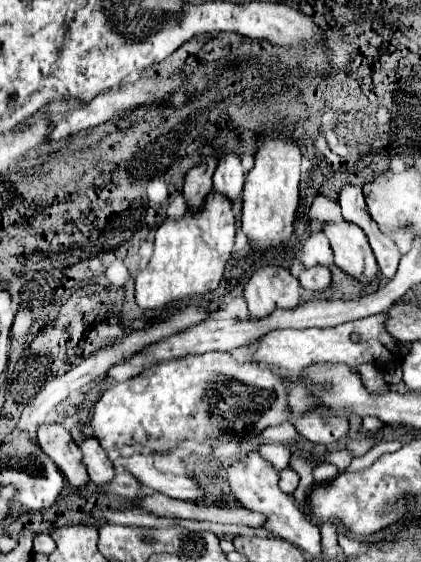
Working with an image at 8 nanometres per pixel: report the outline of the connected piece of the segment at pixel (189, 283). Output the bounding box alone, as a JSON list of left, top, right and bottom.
[136,193,234,311]

